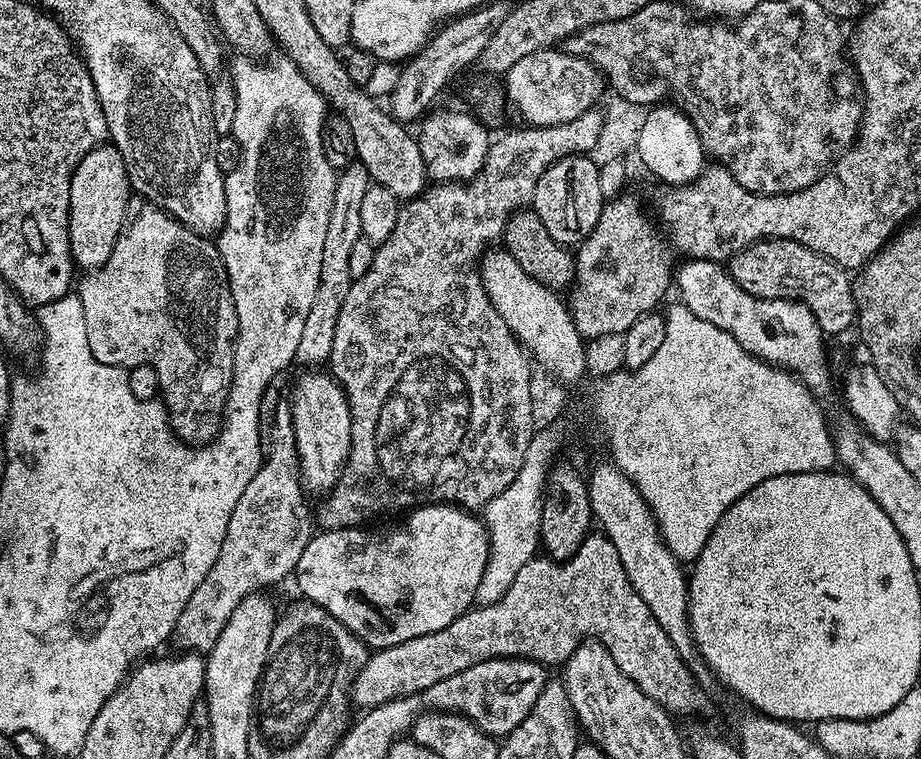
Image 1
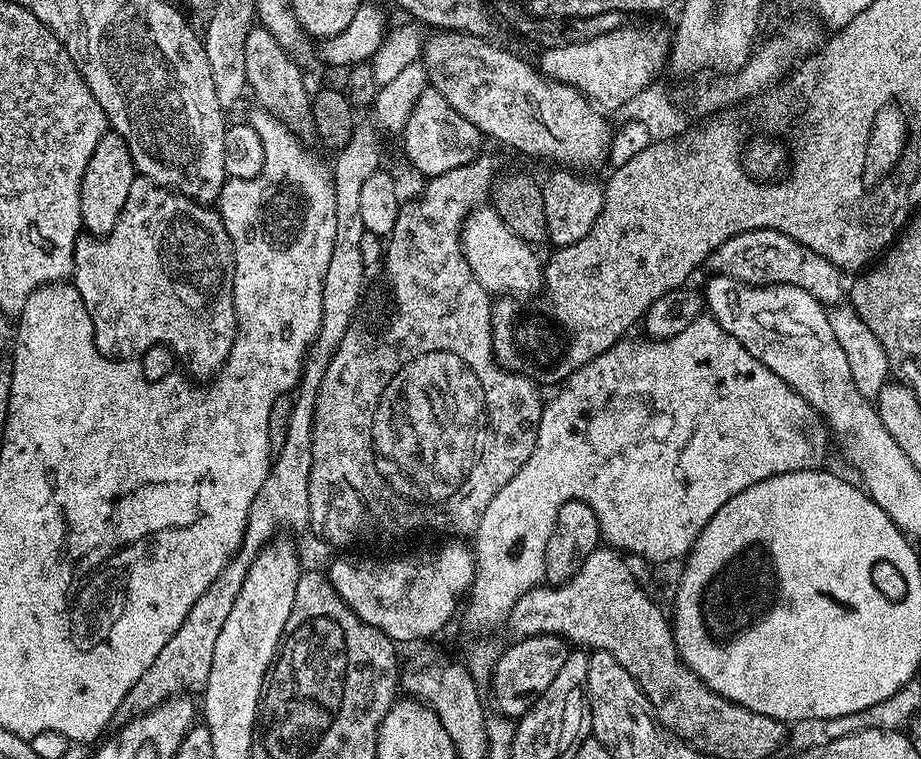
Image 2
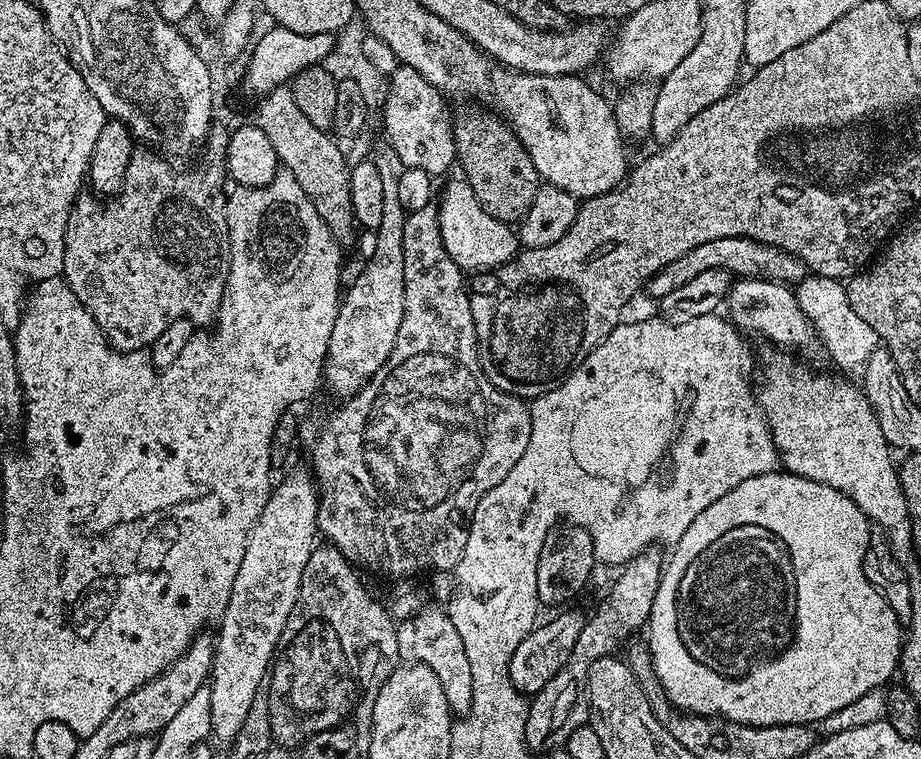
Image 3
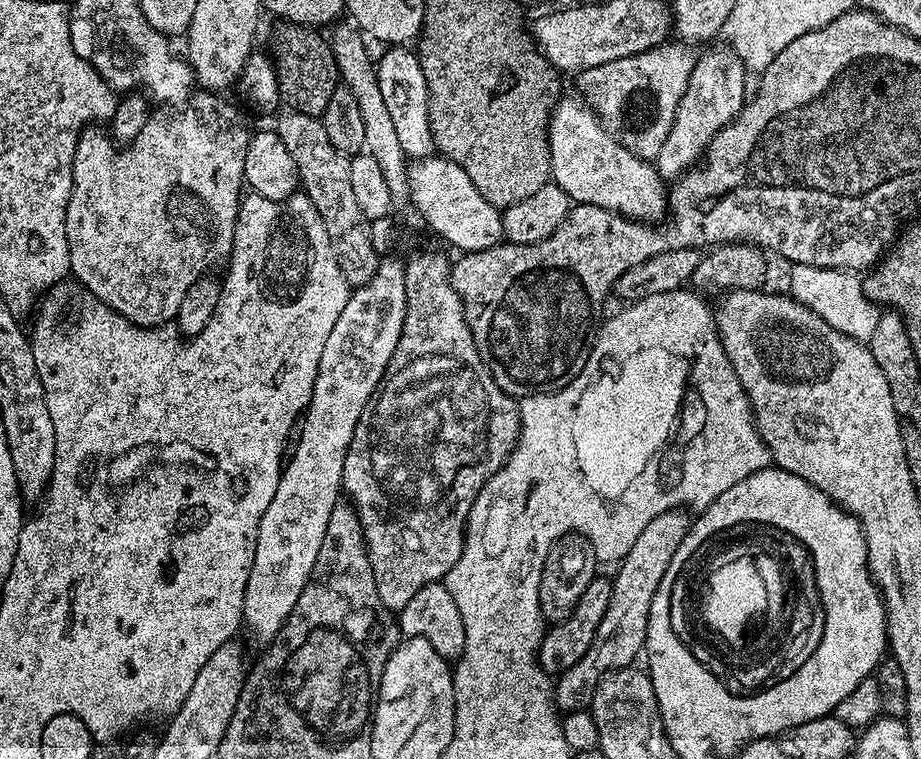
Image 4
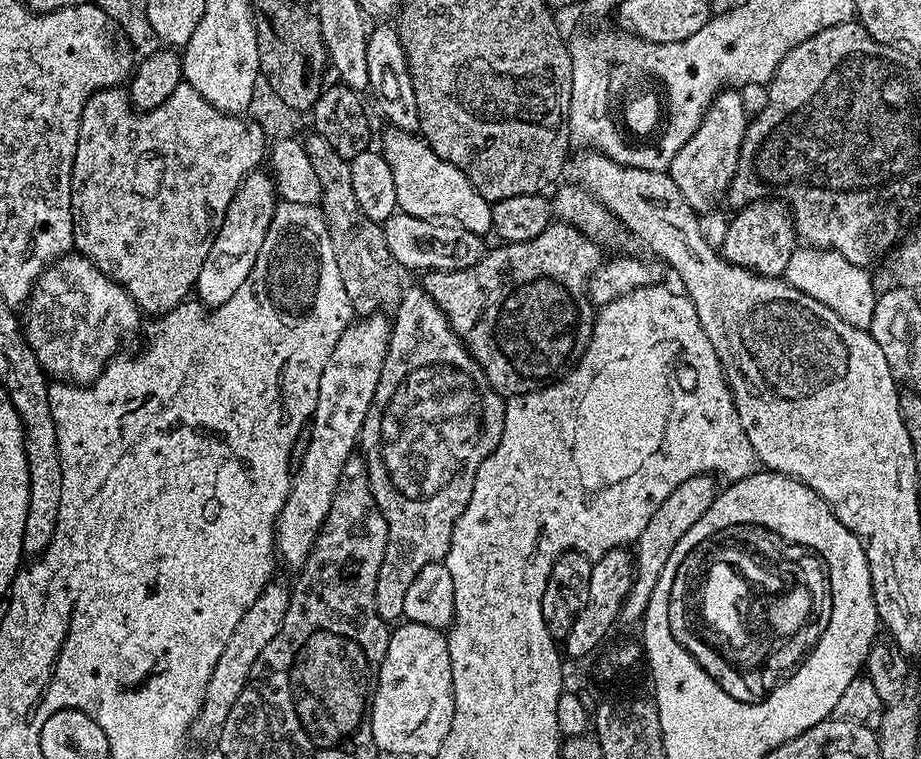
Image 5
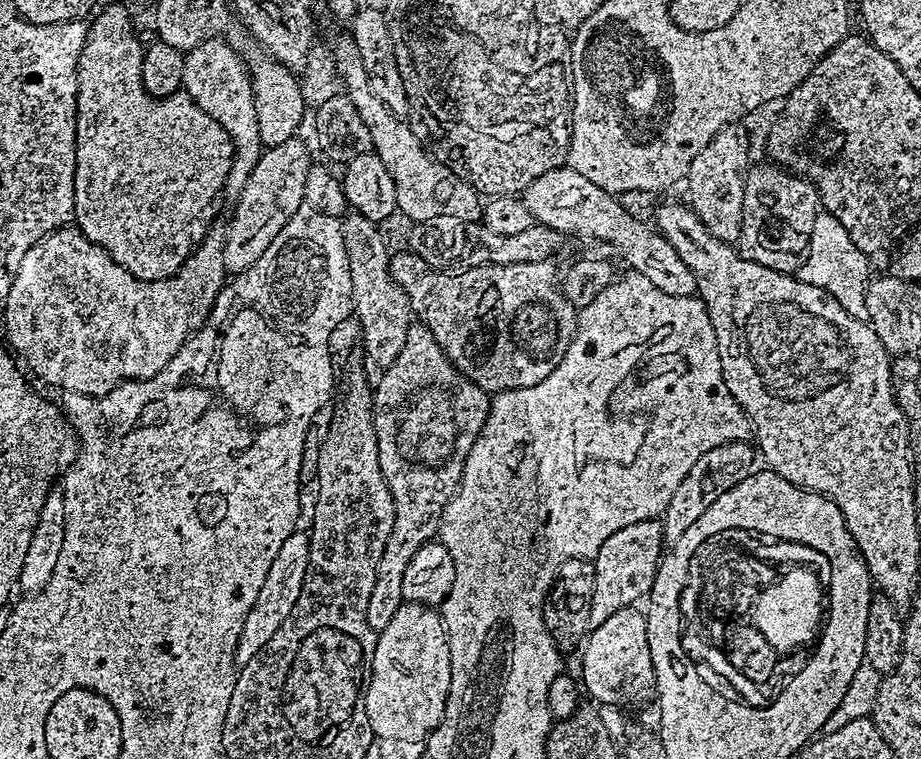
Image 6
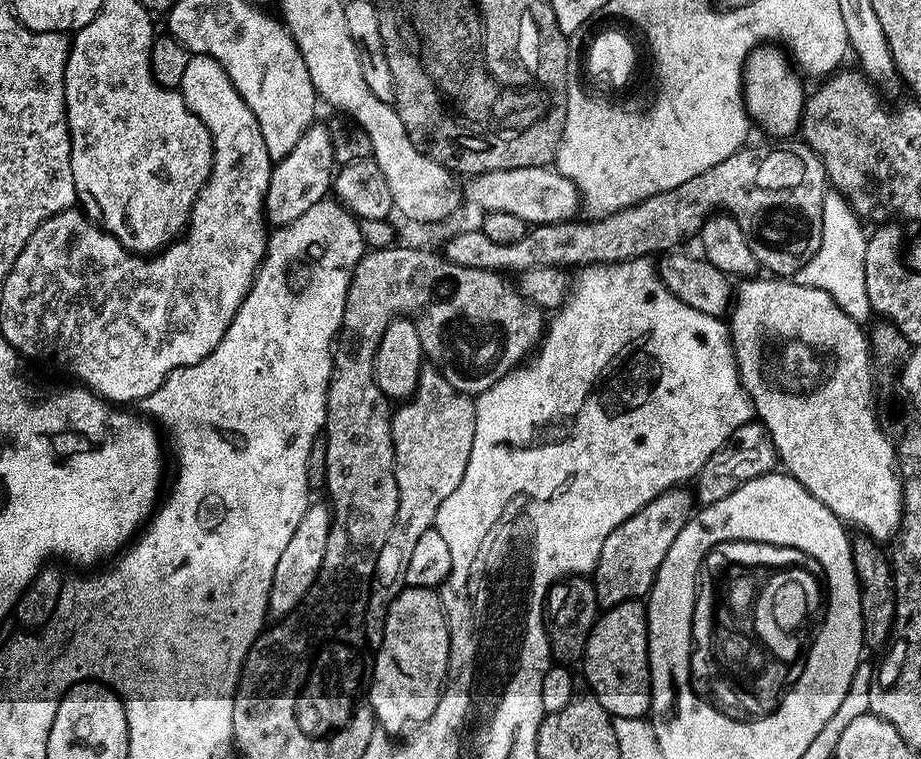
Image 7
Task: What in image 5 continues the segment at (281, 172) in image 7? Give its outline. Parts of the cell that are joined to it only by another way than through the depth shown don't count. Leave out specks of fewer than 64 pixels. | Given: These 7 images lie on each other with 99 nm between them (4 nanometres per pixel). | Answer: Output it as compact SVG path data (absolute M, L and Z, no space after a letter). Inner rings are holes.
M257 170L250 173L238 186L226 218L216 231L214 246L210 246L210 254L206 254L202 270L198 270L194 292L195 295L200 295L205 309L211 310L230 302L230 298L234 298L238 291L238 286L246 282L250 270L254 270L258 250L262 250L262 242L266 242L266 230L270 230L277 203L276 183L267 171Z

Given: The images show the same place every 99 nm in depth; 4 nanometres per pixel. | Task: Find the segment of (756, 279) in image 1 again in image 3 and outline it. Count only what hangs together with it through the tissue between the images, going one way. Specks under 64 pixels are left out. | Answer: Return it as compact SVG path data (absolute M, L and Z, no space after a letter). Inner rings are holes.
M745 236L714 238L714 242L702 242L702 246L694 246L694 250L690 250L674 262L670 262L670 266L666 266L657 276L648 281L646 292L656 296L655 298L662 298L666 294L676 292L678 286L686 286L686 282L690 282L690 278L698 278L698 274L715 268L725 268L736 278L774 280L789 286L796 286L806 276L806 265L797 256L791 256L789 252L775 248L773 244L763 244Z

